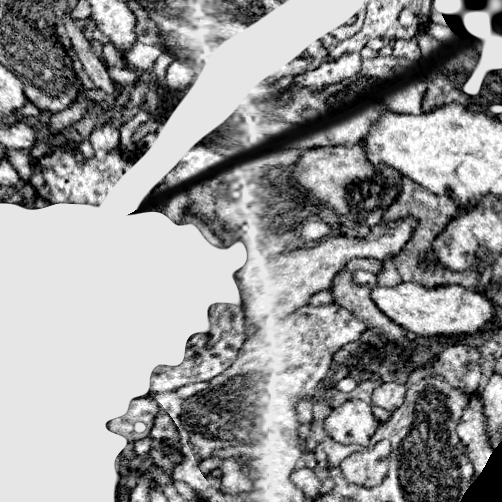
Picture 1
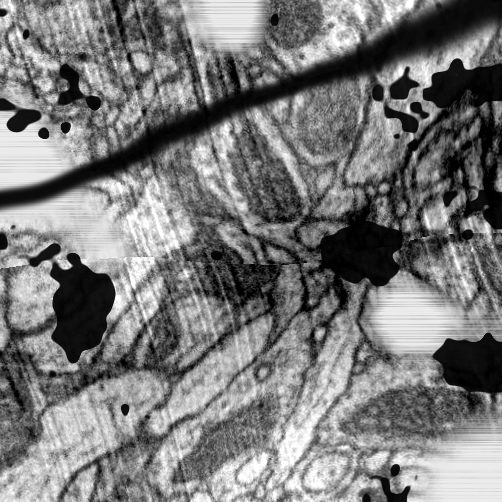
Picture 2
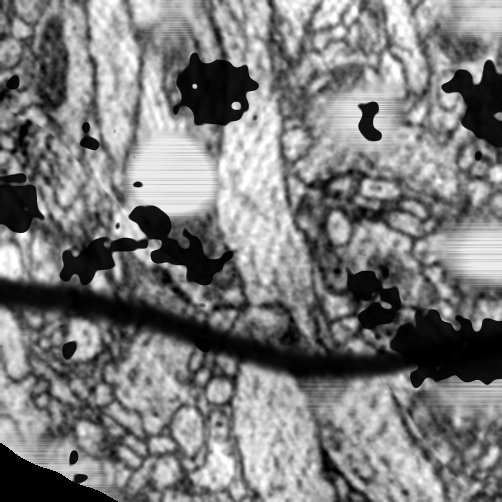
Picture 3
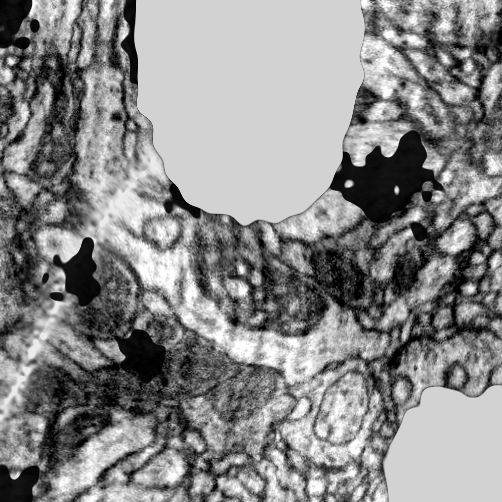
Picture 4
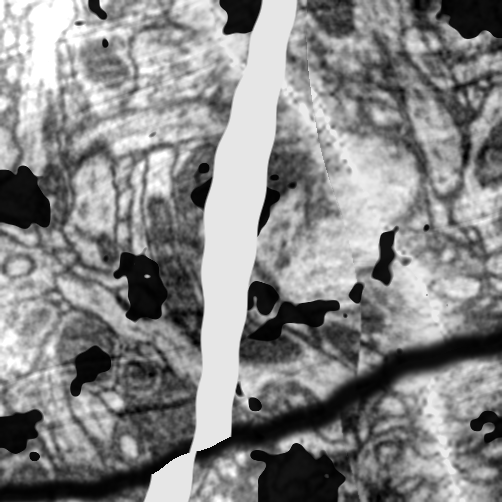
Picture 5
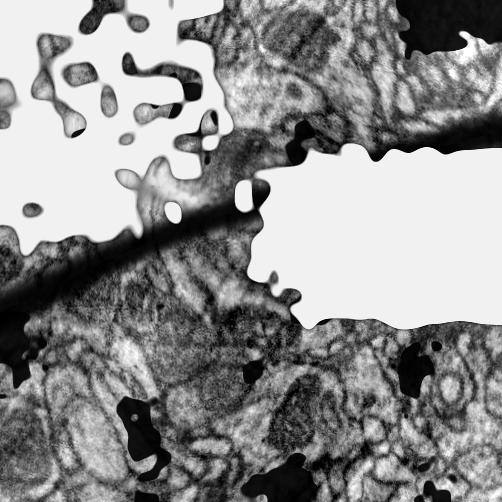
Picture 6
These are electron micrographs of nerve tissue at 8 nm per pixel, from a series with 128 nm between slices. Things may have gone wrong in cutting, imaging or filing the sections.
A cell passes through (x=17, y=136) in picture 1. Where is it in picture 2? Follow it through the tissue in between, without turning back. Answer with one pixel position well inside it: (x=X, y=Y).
(x=435, y=215)

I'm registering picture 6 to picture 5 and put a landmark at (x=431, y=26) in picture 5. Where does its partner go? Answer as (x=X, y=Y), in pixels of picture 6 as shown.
(x=385, y=51)

